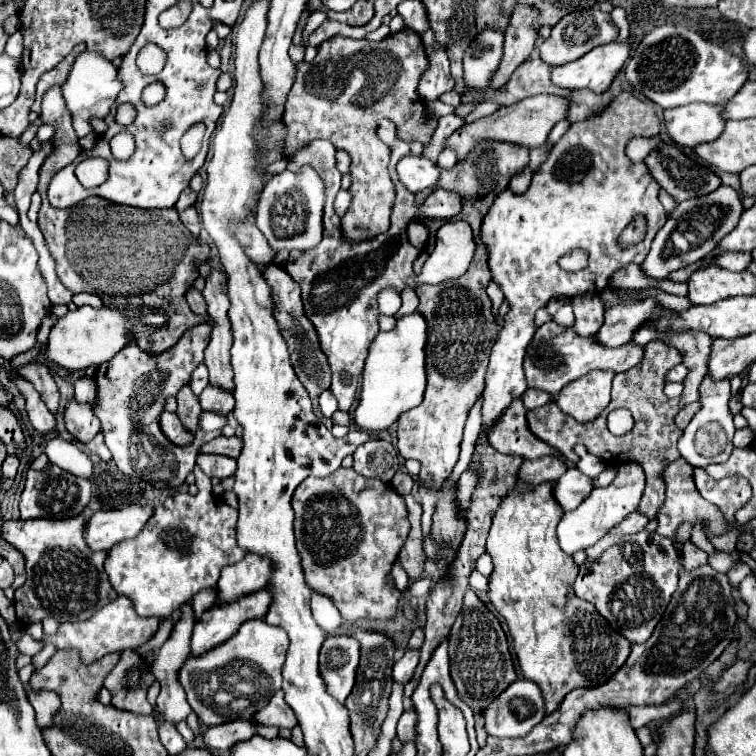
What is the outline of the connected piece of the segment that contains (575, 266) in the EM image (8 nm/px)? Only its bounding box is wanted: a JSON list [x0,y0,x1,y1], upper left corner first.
[558,251,586,271]

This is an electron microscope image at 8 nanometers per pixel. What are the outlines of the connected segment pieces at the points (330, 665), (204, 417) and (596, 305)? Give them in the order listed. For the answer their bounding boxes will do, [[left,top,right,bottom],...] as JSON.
[[320,635,360,703],[200,411,228,431],[574,295,604,335]]

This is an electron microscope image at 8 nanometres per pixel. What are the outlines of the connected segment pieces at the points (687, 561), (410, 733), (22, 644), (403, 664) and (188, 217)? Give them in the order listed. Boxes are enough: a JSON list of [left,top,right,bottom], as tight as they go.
[[682,543,708,571],[398,711,416,741],[18,633,42,655],[394,649,420,683],[180,205,202,235]]

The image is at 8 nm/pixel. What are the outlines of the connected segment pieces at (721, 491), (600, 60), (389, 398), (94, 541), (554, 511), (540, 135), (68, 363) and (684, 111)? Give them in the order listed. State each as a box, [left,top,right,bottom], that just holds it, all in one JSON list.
[[692,469,752,531],[550,43,630,93],[354,311,426,433],[86,505,154,551],[486,481,632,715],[444,95,566,161],[46,305,134,371],[664,103,726,147]]

